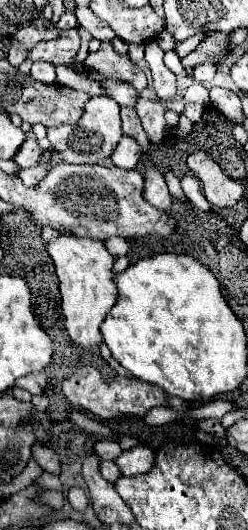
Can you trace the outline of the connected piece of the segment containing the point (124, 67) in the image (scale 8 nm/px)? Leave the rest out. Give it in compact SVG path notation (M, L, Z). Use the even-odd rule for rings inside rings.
M101 43L101 49L97 53L89 53L85 59L87 73L95 73L97 77L107 77L107 79L117 79L117 81L127 81L139 93L147 87L147 79L143 71L129 61L129 57L121 57L113 51L111 43Z

